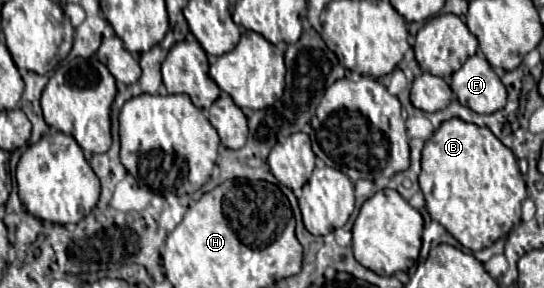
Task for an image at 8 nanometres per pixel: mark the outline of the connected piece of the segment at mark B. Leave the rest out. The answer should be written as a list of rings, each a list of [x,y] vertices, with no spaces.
[[[459,118],[443,122],[425,142],[419,186],[431,218],[473,252],[507,236],[521,222],[521,204],[527,198],[515,154],[487,126],[475,126]]]

